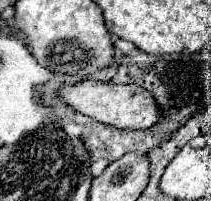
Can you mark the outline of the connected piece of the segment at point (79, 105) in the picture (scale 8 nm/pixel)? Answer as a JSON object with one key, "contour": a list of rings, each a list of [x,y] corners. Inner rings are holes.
{"contour":[[[81,80],[71,86],[61,86],[59,88],[59,98],[69,104],[73,110],[87,114],[95,118],[97,122],[111,124],[117,128],[131,128],[131,130],[143,130],[153,126],[159,120],[159,108],[153,100],[153,96],[131,84],[113,84],[113,82],[97,82],[97,80]]]}

